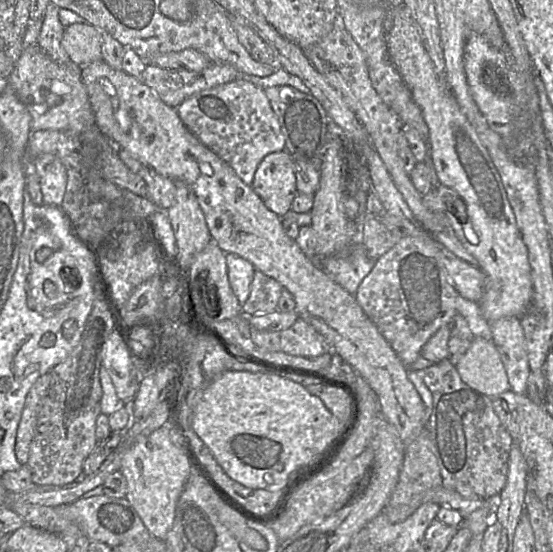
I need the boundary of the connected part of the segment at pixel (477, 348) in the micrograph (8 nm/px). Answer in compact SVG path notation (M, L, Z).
M474 337L456 368L465 384L486 396L510 390L501 355L492 339Z

